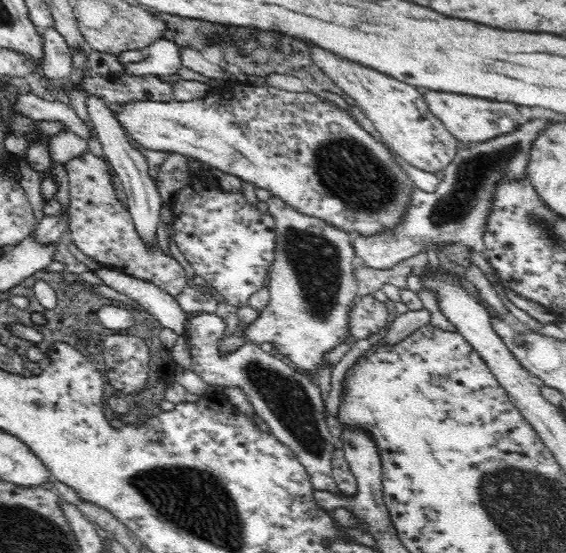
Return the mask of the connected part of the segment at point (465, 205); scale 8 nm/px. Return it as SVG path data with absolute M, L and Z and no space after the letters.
M533 118L527 123L522 123L517 129L492 137L487 141L470 141L457 142L456 156L450 161L443 170L444 177L439 180L434 191L428 192L421 188L413 186L413 191L409 200L409 206L405 211L401 224L392 228L390 232L375 236L360 236L357 233L350 234L351 245L358 258L358 262L370 268L387 269L408 257L414 256L427 248L438 248L449 243L460 242L476 252L482 254L485 250L483 244L483 232L485 231L487 216L492 210L492 198L496 186L504 180L512 180L512 178L523 178L526 166L526 160L529 159L529 150L533 145L533 140L537 134L546 128L548 123L546 119Z

